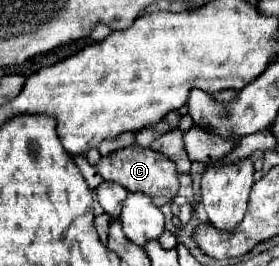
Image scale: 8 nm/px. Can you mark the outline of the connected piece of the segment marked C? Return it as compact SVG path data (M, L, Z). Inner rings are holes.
M138 144L120 148L108 156L102 156L98 162L98 174L108 180L124 186L128 192L144 192L158 208L170 202L178 190L178 172L174 168L174 162L160 156L158 152L150 148L142 148Z

